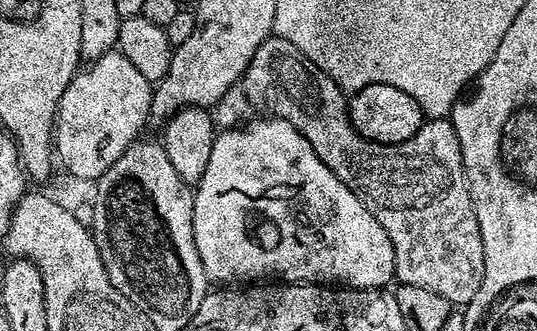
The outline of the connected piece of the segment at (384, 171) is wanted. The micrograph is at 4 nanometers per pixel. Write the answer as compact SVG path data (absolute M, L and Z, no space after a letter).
M270 35L255 51L251 63L245 69L243 88L247 96L249 96L250 102L257 104L258 101L266 109L264 111L266 114L289 121L291 127L295 127L295 131L299 131L299 135L303 135L303 139L307 139L307 143L311 143L311 151L315 151L315 155L319 155L322 163L353 192L363 203L363 207L367 207L367 211L371 211L371 215L375 215L379 227L383 227L383 231L387 231L387 239L391 239L393 244L393 250L395 251L393 271L396 280L400 284L423 287L423 291L435 291L435 295L447 299L450 306L453 307L461 307L457 305L465 307L478 300L481 293L483 271L485 270L483 267L483 241L479 235L477 216L469 198L469 185L465 181L465 172L461 162L461 148L459 147L452 121L448 119L422 120L419 131L415 131L415 135L411 135L411 139L407 139L398 145L380 145L378 141L368 141L363 135L359 135L355 131L353 124L349 122L349 103L346 94L342 93L341 88L323 71L319 71L319 67L315 67L315 63L311 63L311 59L307 59L307 55L303 55L303 51L299 51L299 47L291 47L291 43L287 43L287 39L276 35Z

